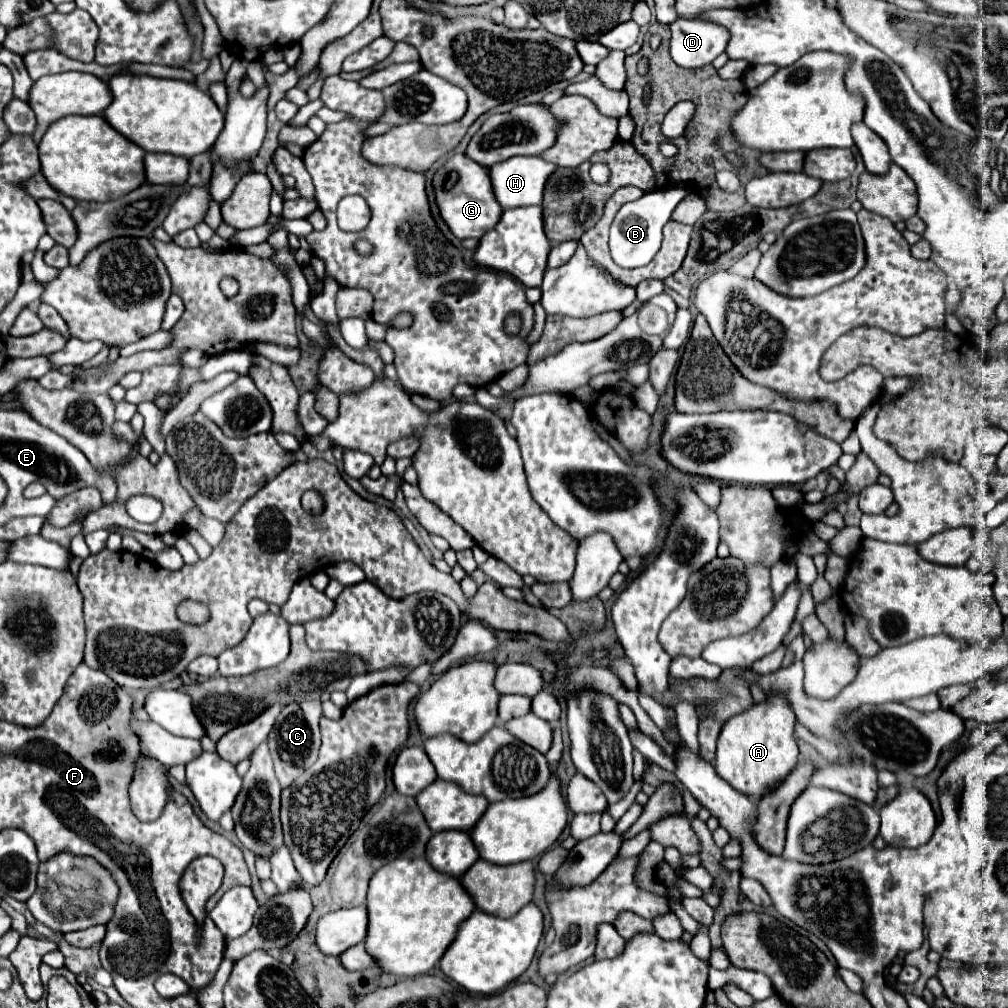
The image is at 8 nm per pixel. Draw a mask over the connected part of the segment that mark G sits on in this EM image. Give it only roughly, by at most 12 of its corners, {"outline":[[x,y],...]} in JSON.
{"outline":[[452,155],[434,173],[440,217],[458,239],[498,223],[488,169]]}

